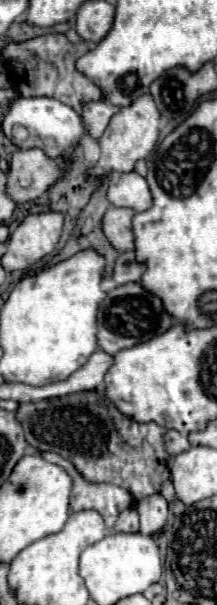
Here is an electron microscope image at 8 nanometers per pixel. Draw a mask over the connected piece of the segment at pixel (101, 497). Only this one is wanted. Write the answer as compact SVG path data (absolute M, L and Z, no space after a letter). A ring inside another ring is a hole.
M44 452L42 454L46 460L62 466L68 470L68 474L74 480L74 488L70 494L70 508L72 510L98 510L106 522L108 528L114 526L118 514L126 508L132 506L132 494L126 488L114 486L114 484L106 484L106 482L88 482L70 460L64 460L62 456L54 454L54 452Z

